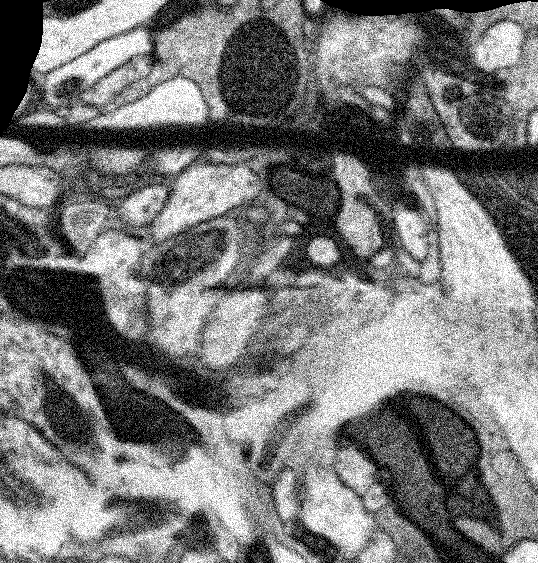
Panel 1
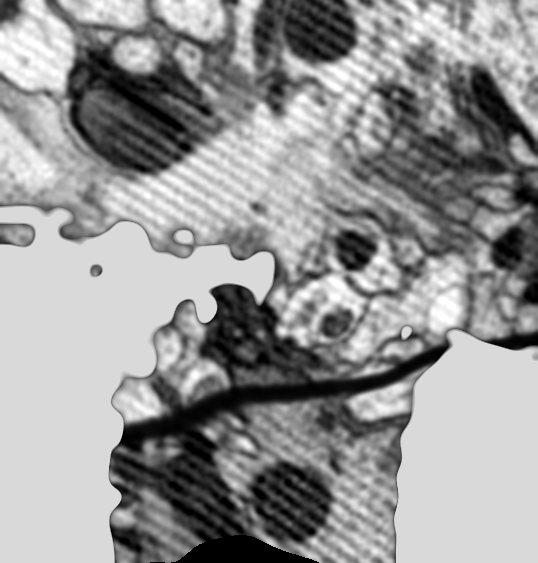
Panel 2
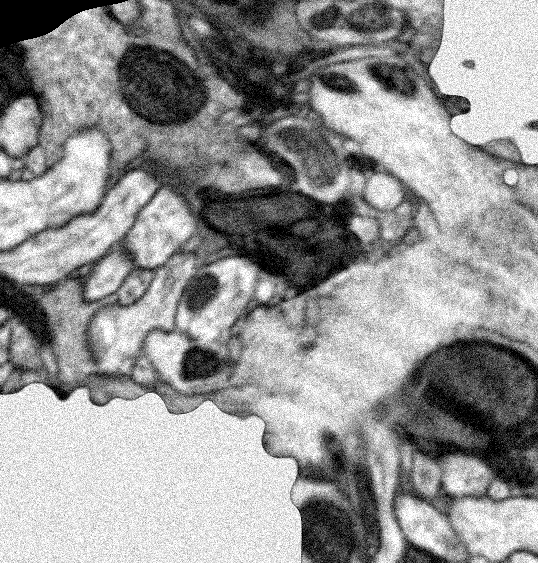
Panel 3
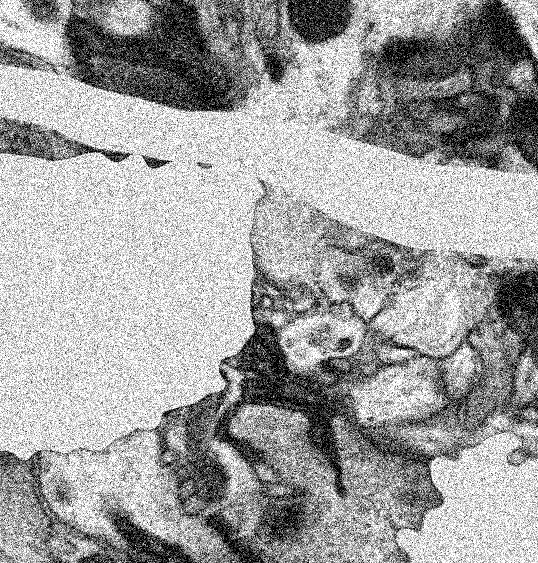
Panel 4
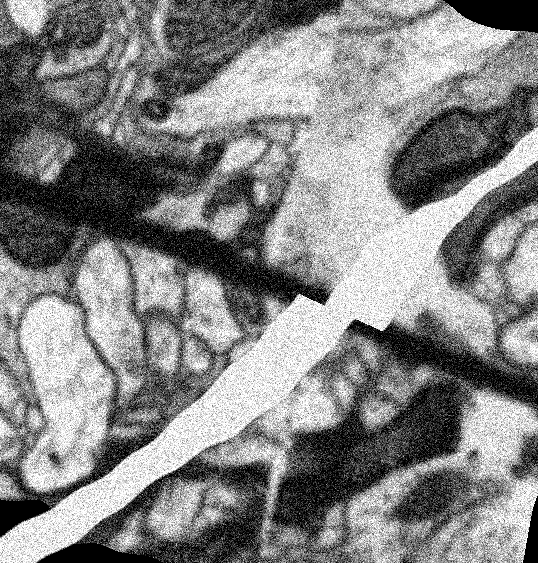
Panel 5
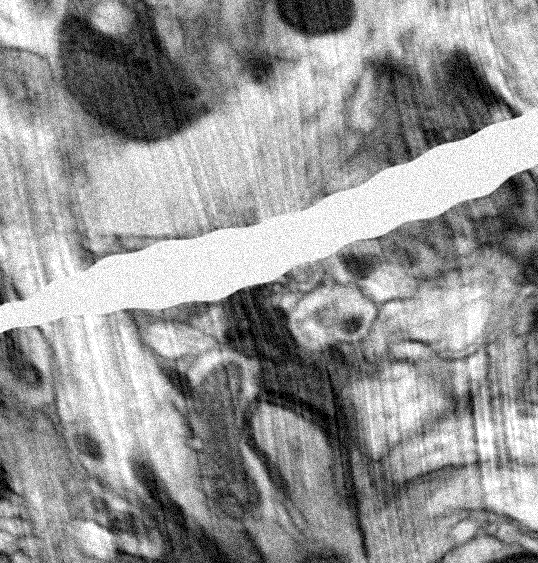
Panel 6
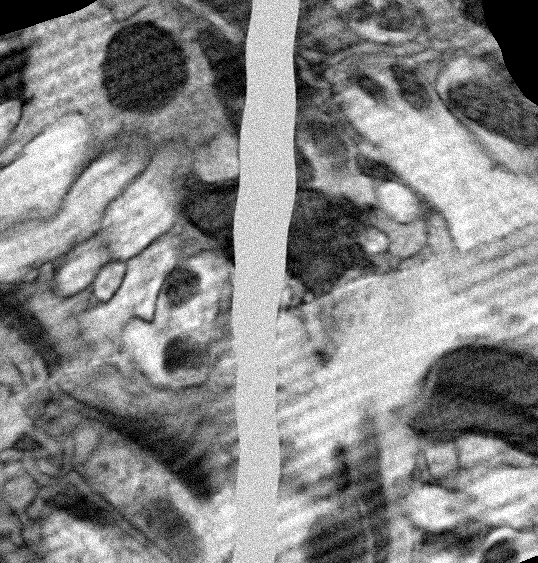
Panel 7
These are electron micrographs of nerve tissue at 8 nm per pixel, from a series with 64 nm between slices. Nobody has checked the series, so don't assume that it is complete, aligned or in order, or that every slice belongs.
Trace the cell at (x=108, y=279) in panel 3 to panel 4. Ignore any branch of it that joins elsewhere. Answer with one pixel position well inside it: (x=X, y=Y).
(x=465, y=371)

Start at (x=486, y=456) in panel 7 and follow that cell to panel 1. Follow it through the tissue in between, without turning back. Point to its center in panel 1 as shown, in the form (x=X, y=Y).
(x=358, y=472)

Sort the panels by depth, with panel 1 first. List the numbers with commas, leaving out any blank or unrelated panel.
1, 5, 7, 3, 2, 6, 4

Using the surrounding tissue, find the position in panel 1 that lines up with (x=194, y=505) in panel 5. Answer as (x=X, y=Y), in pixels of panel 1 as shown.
(x=17, y=197)

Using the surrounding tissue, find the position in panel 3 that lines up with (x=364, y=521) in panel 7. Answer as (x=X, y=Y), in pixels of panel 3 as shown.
(x=355, y=512)

